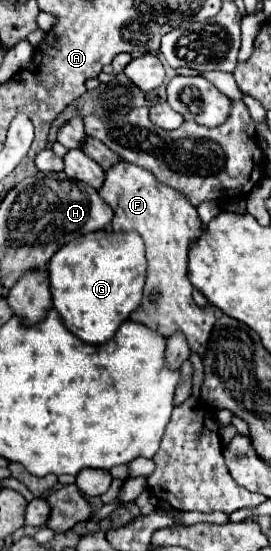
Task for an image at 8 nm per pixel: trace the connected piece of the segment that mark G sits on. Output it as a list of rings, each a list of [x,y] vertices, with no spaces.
[[[94,231],[64,245],[50,259],[48,271],[52,301],[66,329],[84,343],[100,345],[112,339],[116,329],[140,307],[148,269],[138,233]]]

